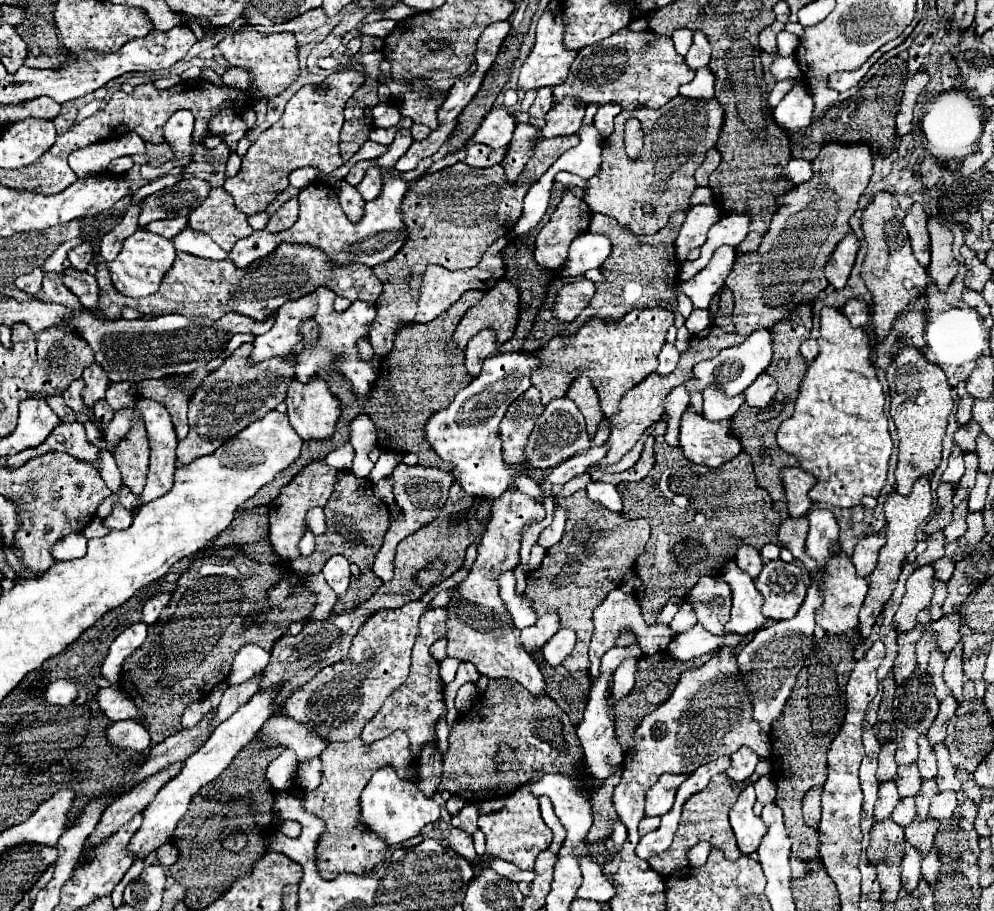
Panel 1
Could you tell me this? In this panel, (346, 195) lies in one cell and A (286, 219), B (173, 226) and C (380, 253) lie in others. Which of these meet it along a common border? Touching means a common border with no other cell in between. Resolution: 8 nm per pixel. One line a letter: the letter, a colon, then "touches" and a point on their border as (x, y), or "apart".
A: apart
B: apart
C: touches (361, 218)

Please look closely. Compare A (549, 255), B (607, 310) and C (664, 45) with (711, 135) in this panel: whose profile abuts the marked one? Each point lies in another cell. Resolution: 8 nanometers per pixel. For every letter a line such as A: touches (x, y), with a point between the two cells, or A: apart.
A: touches (587, 205)
B: touches (638, 233)
C: touches (650, 107)

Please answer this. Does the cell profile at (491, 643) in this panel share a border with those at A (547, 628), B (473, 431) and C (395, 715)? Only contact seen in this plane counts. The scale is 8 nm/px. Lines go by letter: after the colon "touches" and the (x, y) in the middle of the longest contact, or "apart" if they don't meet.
A: touches (523, 644)
B: touches (519, 491)
C: touches (446, 620)

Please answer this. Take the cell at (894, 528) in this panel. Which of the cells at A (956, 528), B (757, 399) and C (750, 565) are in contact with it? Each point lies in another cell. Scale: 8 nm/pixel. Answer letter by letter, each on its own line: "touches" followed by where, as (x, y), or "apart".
A: apart
B: apart
C: apart

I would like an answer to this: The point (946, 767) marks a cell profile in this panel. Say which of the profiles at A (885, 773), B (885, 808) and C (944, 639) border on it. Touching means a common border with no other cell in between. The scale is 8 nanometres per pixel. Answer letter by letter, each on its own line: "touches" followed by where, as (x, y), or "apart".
A: apart
B: apart
C: apart

